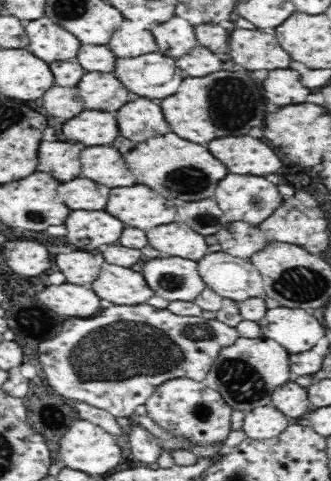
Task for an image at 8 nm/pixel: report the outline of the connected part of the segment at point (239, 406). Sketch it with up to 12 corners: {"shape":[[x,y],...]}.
{"shape":[[239,337],[203,383],[234,410],[271,404],[289,380],[289,354]]}

